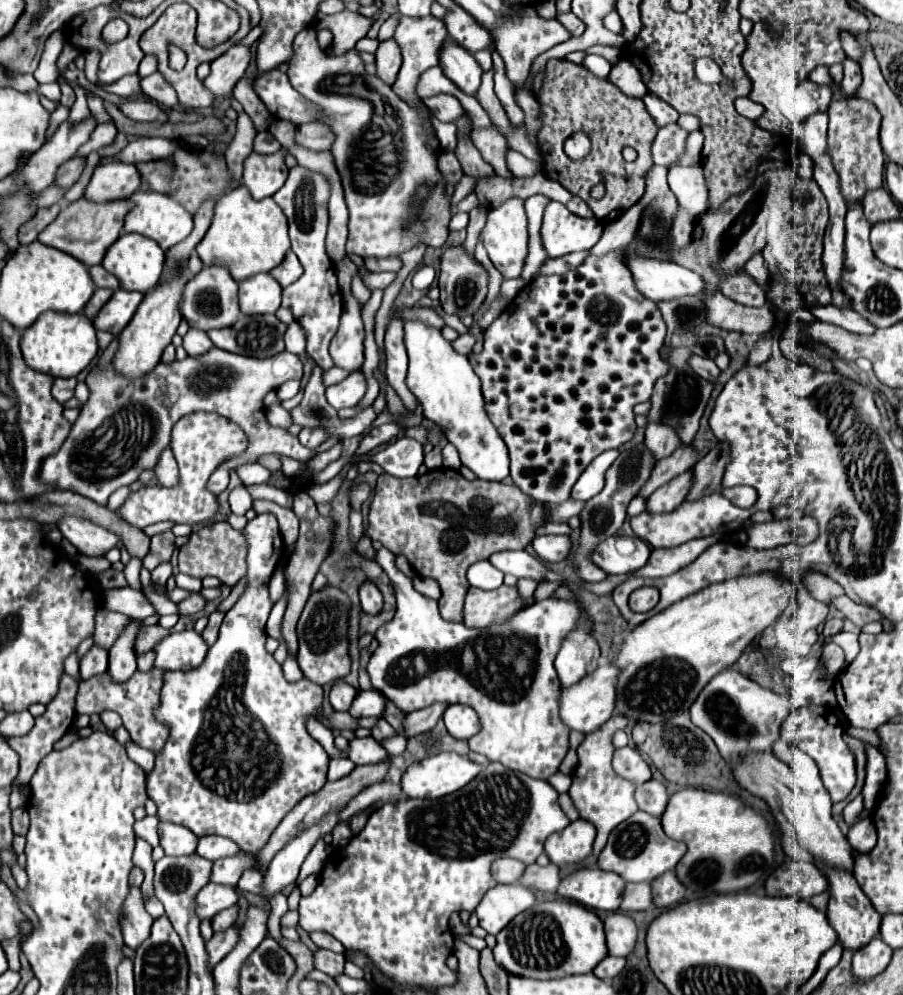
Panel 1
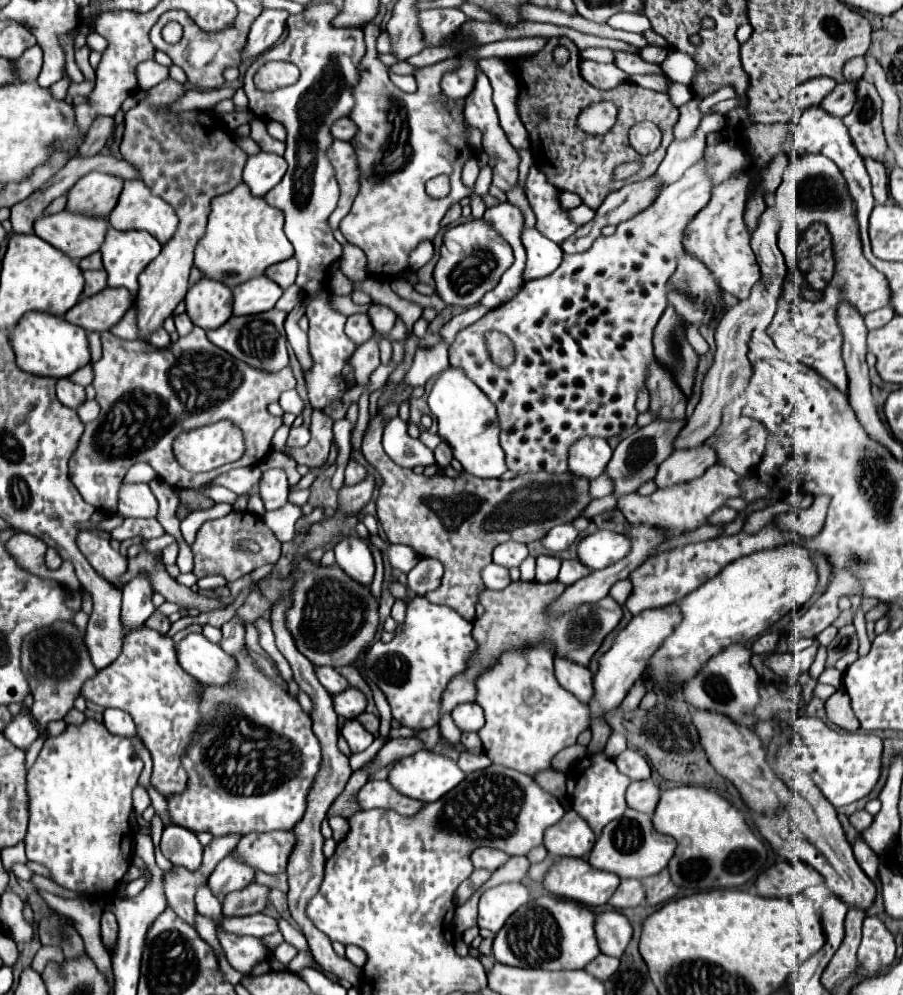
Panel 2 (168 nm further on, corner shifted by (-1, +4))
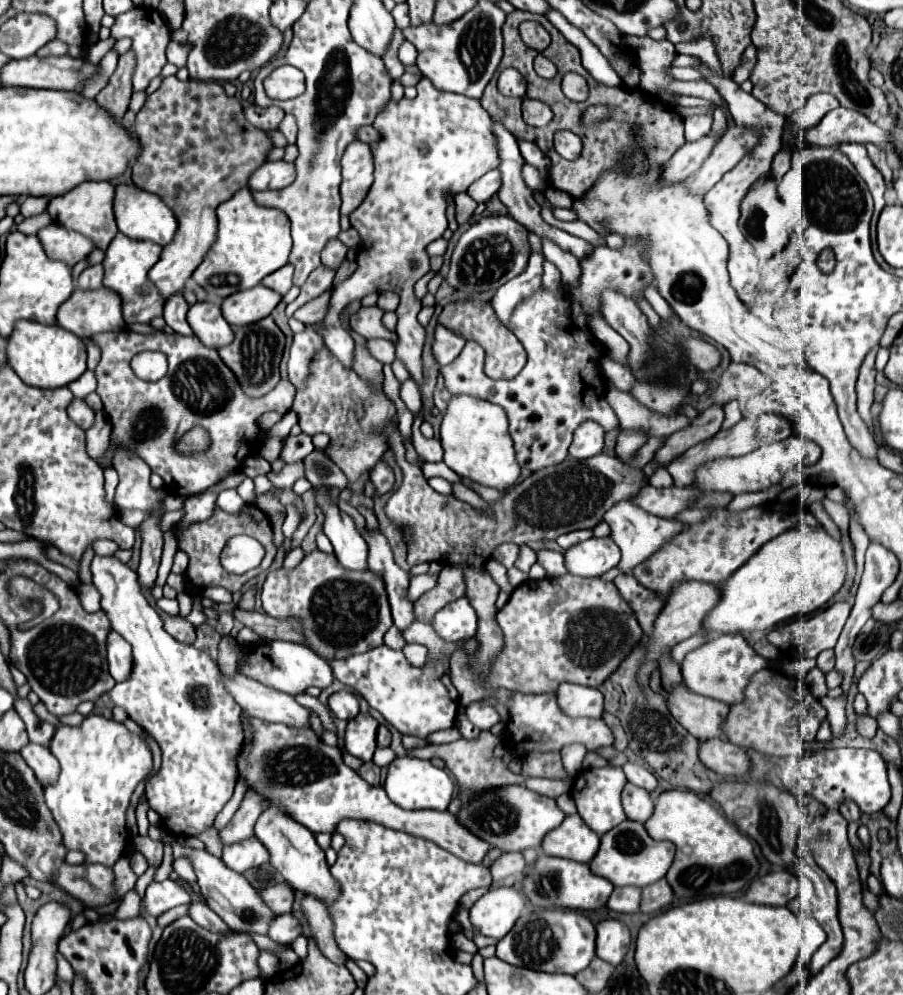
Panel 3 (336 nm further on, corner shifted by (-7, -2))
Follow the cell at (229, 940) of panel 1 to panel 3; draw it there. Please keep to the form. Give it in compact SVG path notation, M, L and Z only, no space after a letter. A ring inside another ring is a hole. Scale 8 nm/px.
M281 914L271 920L267 936L277 944L291 944L297 936L301 936L301 926L291 914Z

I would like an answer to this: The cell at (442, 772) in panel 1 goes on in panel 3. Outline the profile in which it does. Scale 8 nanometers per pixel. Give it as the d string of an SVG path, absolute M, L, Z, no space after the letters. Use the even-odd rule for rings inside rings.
M403 756L389 764L387 780L385 780L385 792L387 796L407 810L419 810L419 808L431 808L431 810L447 810L453 792L455 792L455 780L445 768L437 768L427 760Z

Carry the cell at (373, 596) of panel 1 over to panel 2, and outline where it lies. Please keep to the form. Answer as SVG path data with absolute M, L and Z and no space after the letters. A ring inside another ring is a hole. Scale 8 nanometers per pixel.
M341 536L335 542L333 550L337 564L341 566L341 570L345 570L345 574L349 574L353 580L361 584L371 584L375 574L375 564L365 540L355 536Z

